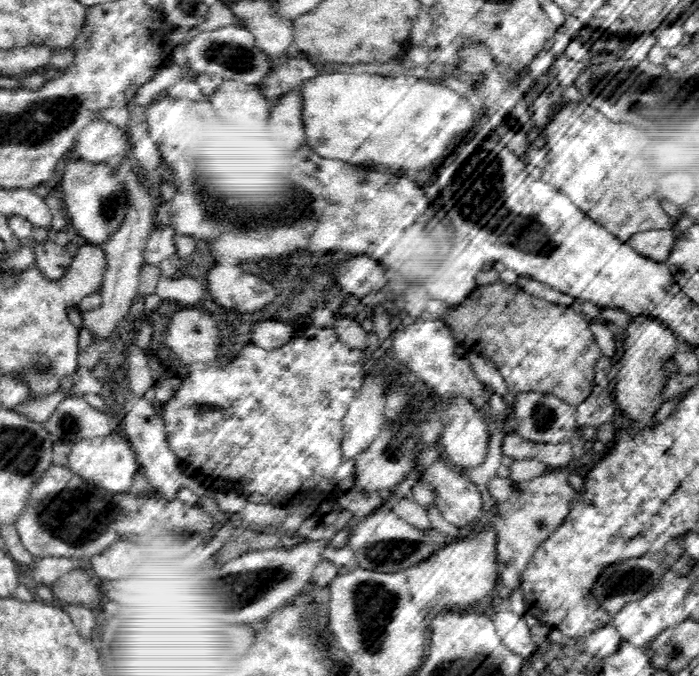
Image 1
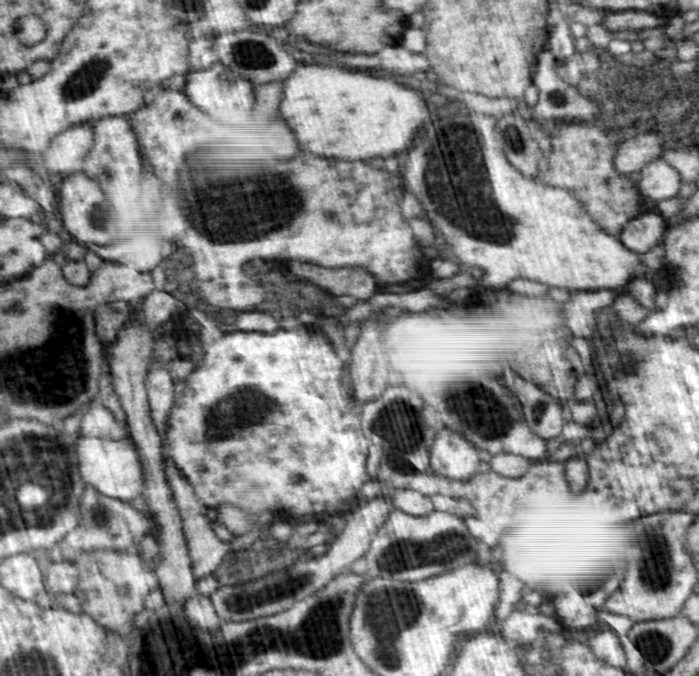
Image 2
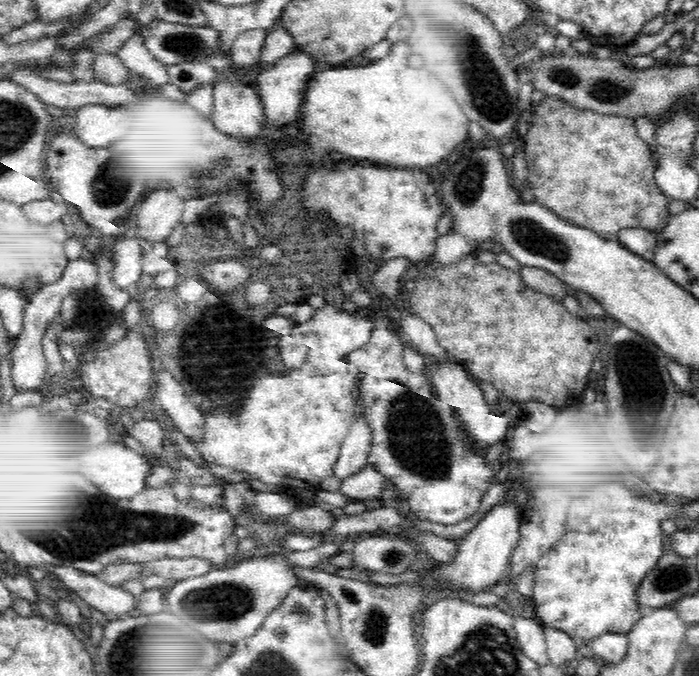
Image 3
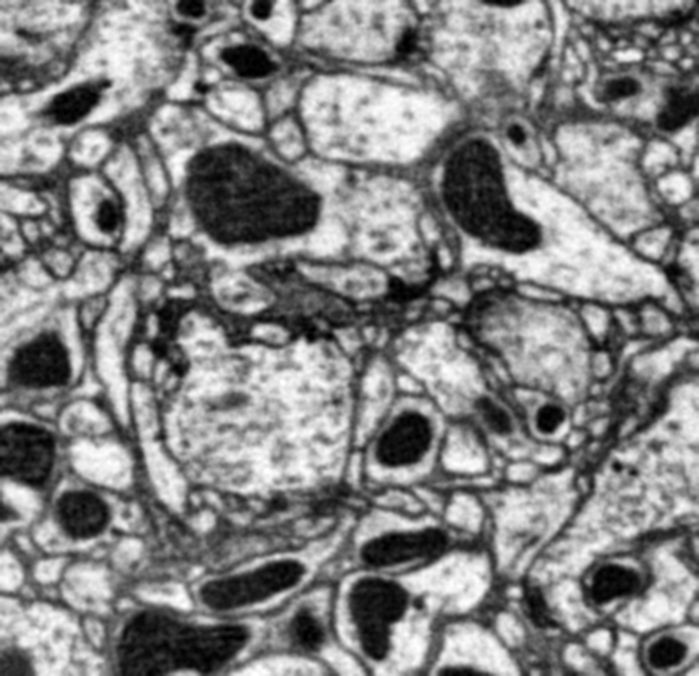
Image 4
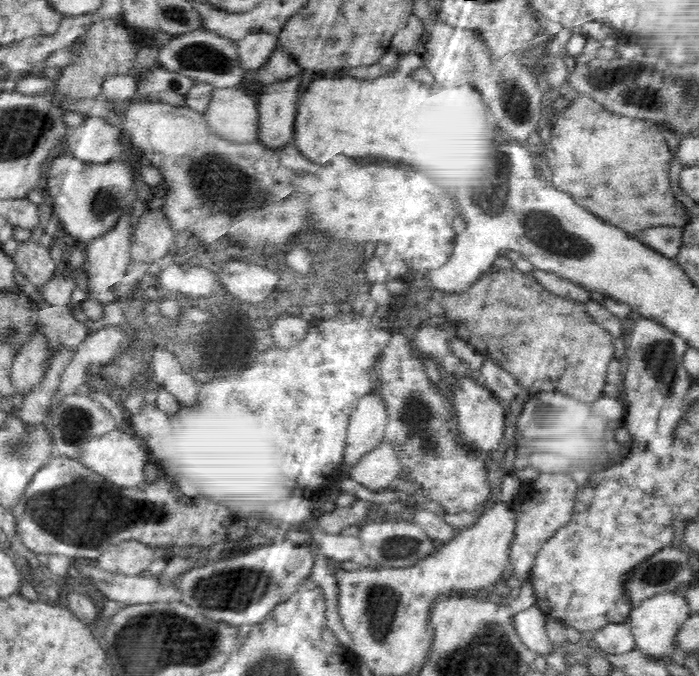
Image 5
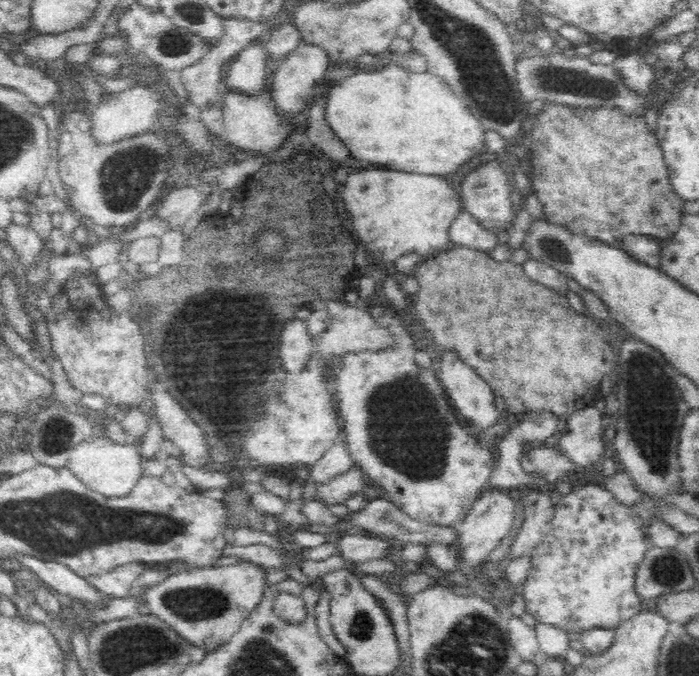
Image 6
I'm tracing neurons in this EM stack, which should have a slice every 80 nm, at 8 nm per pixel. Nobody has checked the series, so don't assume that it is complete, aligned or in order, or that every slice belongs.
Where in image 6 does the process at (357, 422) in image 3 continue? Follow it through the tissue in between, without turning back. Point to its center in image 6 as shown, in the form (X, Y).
(338, 460)

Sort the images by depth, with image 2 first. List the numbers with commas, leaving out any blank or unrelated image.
2, 4, 1, 5, 3, 6

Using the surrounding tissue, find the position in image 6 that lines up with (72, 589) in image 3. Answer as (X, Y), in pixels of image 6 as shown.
(62, 584)

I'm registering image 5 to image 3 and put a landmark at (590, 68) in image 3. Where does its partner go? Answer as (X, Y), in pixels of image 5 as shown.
(611, 68)

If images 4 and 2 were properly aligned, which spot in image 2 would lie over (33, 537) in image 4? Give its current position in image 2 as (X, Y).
(44, 545)

